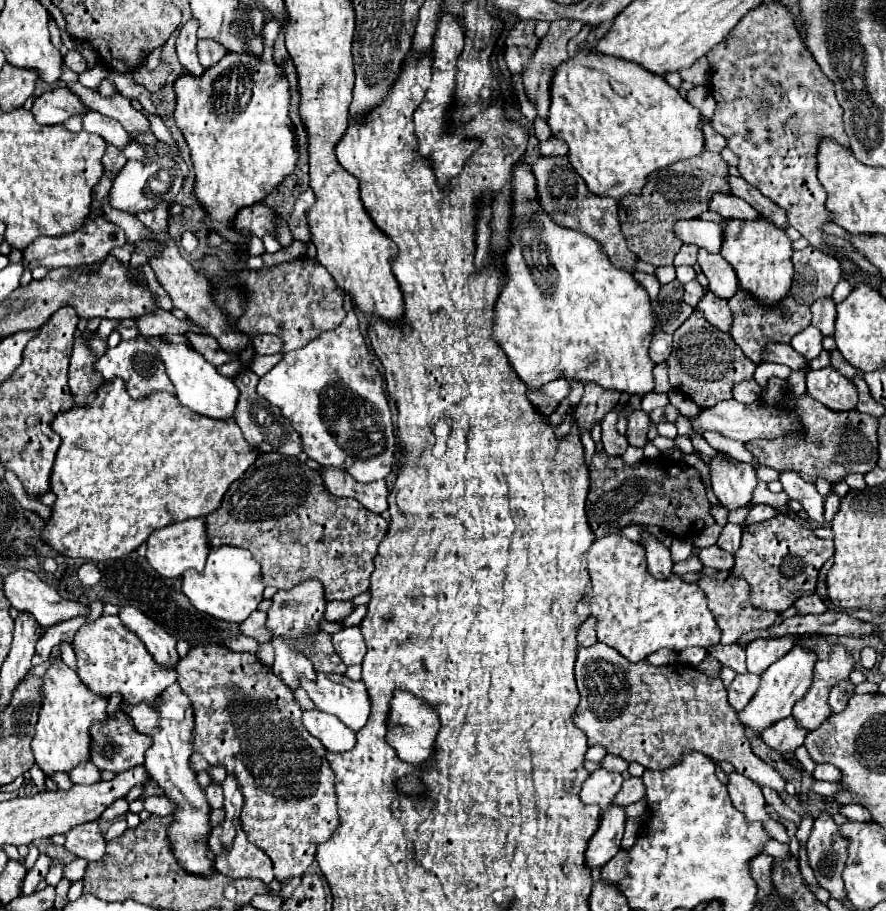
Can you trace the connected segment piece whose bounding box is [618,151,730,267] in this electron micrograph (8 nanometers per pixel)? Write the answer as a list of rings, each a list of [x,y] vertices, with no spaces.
[[[702,151],[698,157],[676,161],[664,169],[648,175],[646,185],[638,195],[626,195],[618,201],[618,217],[622,233],[628,241],[628,249],[642,261],[650,265],[672,265],[676,251],[682,241],[676,239],[672,227],[678,219],[700,217],[708,207],[708,199],[714,191],[730,191],[726,187],[728,165],[720,153]]]

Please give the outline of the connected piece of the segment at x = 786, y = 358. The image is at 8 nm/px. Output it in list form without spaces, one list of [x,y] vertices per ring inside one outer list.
[[[768,343],[762,351],[762,361],[770,361],[770,363],[782,363],[788,365],[790,369],[798,369],[802,367],[804,359],[800,353],[796,353],[790,345],[786,343]]]

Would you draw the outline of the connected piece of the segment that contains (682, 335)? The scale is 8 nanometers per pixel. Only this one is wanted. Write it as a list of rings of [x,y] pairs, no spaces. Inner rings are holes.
[[[694,311],[676,331],[672,353],[666,359],[670,385],[694,401],[700,409],[714,407],[716,403],[730,399],[736,383],[752,379],[756,365],[742,353],[742,349],[734,343],[734,339],[718,331],[714,325],[706,323],[700,311]]]

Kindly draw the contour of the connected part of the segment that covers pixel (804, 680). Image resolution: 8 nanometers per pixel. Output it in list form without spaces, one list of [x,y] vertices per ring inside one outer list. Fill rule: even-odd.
[[[798,645],[794,647],[792,651],[788,651],[782,659],[778,659],[776,663],[772,663],[766,671],[764,671],[764,677],[762,677],[762,683],[760,683],[760,689],[758,693],[754,695],[754,699],[746,705],[744,711],[738,713],[740,721],[744,725],[750,725],[754,727],[756,731],[762,731],[766,729],[768,725],[788,717],[792,713],[792,707],[796,701],[800,701],[810,685],[812,685],[812,677],[814,677],[814,663],[816,663],[816,653]]]

